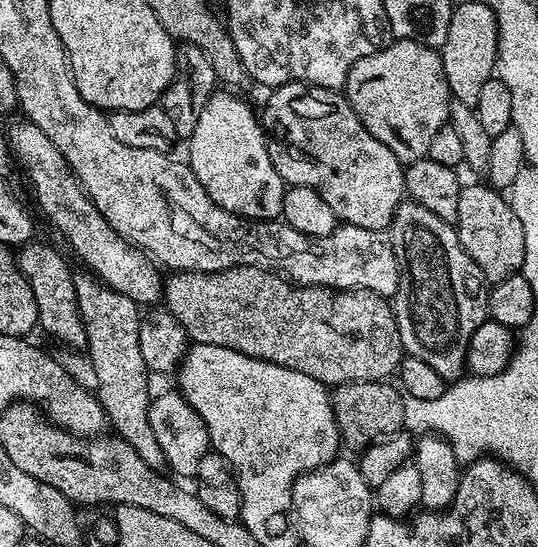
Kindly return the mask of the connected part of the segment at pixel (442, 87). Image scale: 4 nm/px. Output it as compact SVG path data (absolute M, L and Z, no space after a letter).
M394 39L378 52L359 58L359 62L355 62L347 74L343 95L349 100L365 129L379 142L383 142L387 150L391 150L391 154L395 154L395 158L399 158L405 166L414 164L416 160L426 159L436 132L449 123L451 97L447 74L443 72L441 53L436 48L428 48L414 40Z

